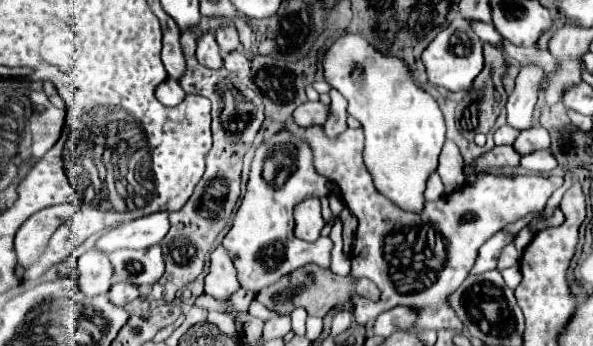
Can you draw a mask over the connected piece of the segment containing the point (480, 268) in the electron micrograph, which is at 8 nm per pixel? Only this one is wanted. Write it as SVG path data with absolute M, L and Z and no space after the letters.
M499 231L495 233L481 249L479 249L479 255L477 255L477 261L471 269L471 273L483 273L483 271L489 271L489 267L497 267L497 259L499 259L499 253L501 249L507 245L507 243L513 243L513 235L505 233L505 231Z

